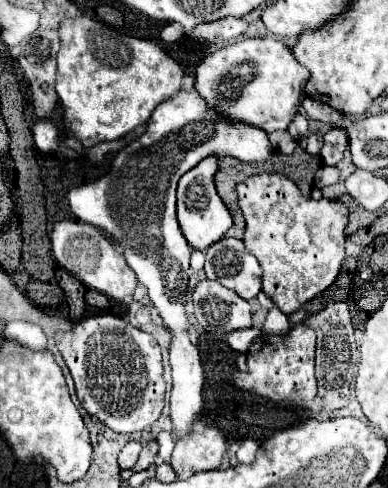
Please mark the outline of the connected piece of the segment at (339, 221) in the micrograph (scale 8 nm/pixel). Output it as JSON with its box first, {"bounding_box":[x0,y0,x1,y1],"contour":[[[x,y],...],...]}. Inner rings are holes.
{"bounding_box":[237,174,349,314],"contour":[[[255,174],[245,182],[237,184],[237,192],[239,208],[243,210],[247,222],[243,242],[247,252],[251,252],[263,268],[263,292],[273,300],[273,304],[281,312],[291,314],[299,310],[305,302],[327,290],[337,278],[341,262],[345,258],[345,226],[349,222],[349,210],[337,200],[305,198],[295,186],[295,182],[283,174]]]}

